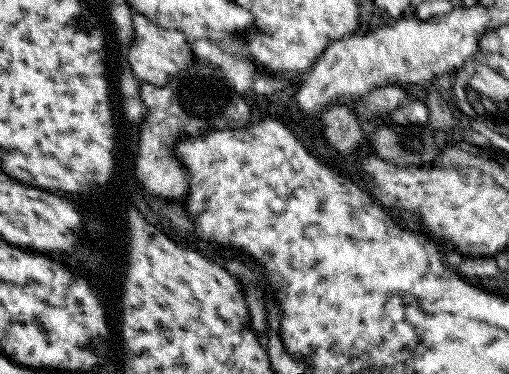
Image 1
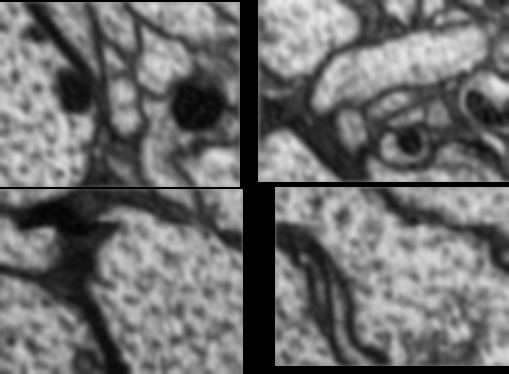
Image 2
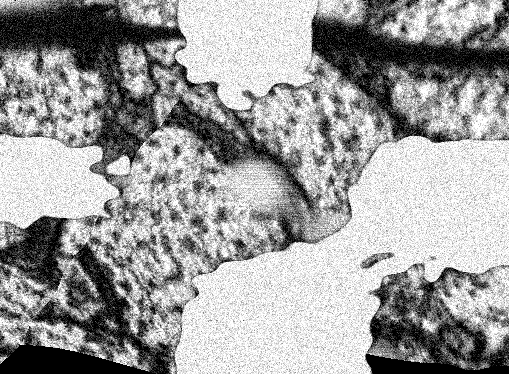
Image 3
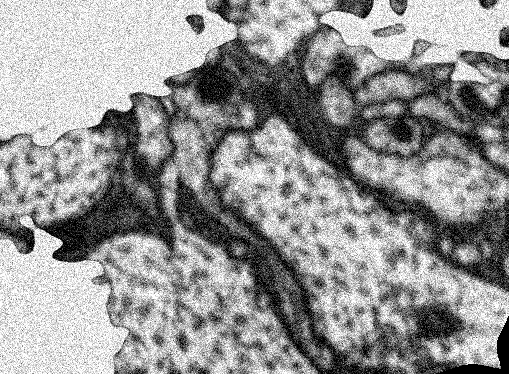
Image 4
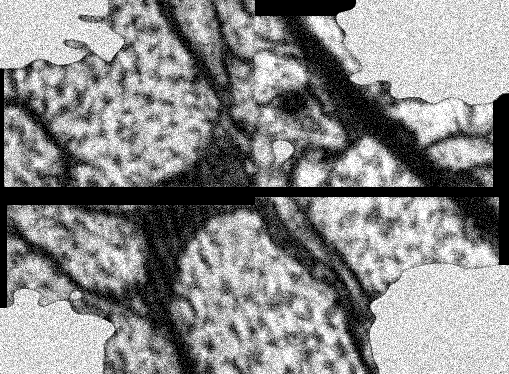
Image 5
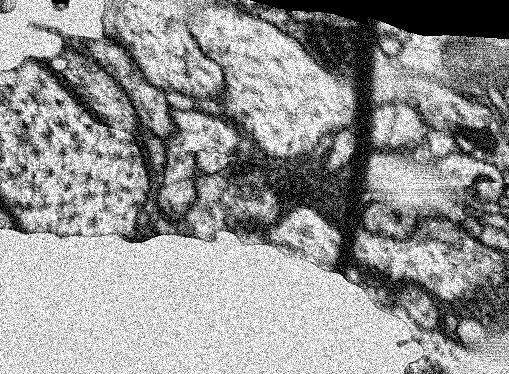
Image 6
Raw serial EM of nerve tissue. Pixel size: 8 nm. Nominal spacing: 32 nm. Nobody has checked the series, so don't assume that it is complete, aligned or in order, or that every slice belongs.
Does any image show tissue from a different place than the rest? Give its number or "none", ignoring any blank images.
none

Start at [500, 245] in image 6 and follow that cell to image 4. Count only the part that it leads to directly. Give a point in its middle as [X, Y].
[497, 154]

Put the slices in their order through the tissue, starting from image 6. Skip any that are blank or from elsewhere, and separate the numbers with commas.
6, 5, 4, 3, 2, 1

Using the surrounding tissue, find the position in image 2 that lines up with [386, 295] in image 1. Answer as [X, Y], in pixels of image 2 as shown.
[444, 292]

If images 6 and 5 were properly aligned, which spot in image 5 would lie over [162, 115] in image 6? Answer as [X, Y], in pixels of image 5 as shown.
[252, 43]

